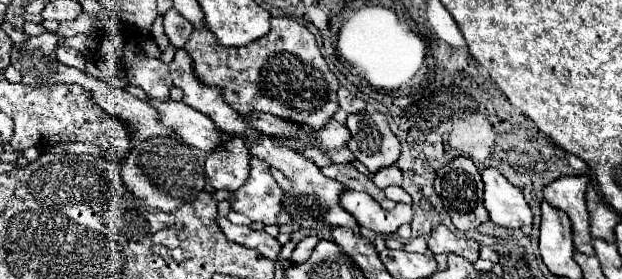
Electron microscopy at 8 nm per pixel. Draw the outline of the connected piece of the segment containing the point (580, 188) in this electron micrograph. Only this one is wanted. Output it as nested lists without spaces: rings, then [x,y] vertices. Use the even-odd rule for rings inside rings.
[[[587,175],[575,177],[559,177],[551,185],[543,189],[543,197],[551,207],[565,211],[573,223],[573,243],[575,249],[585,255],[595,255],[593,239],[591,239],[591,225],[589,225],[589,211],[587,211]]]

